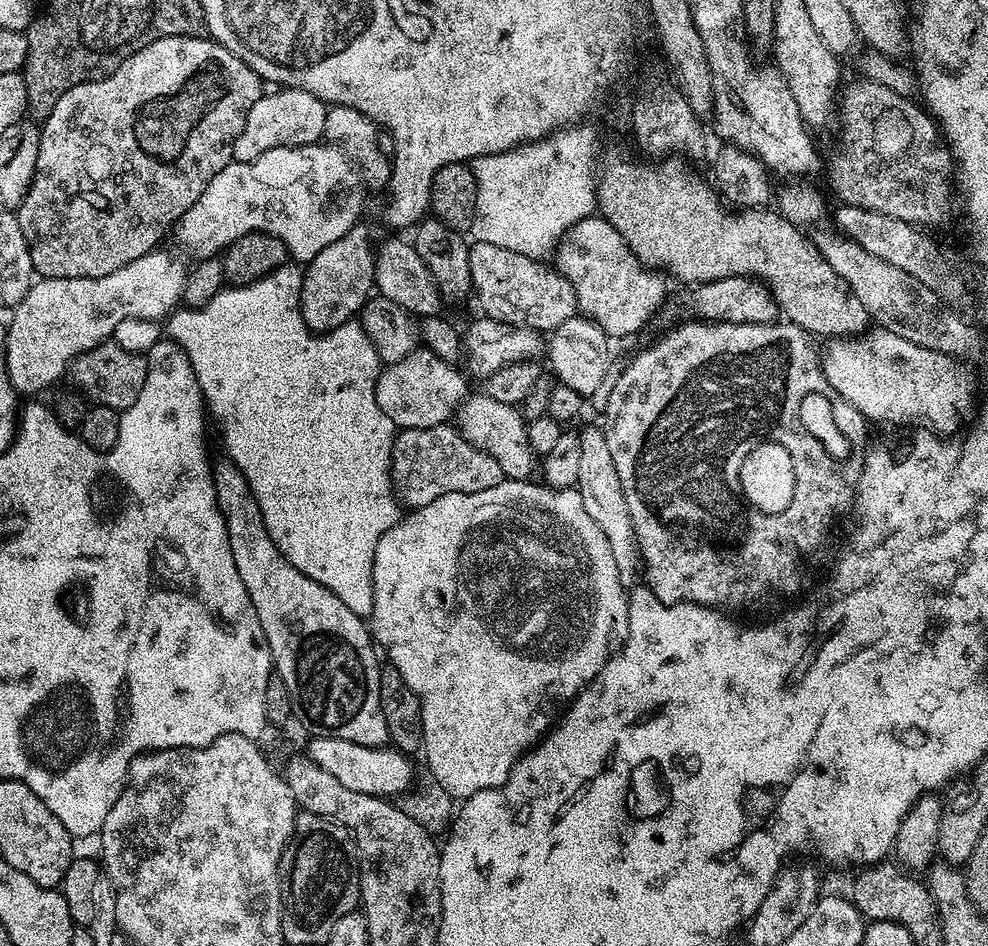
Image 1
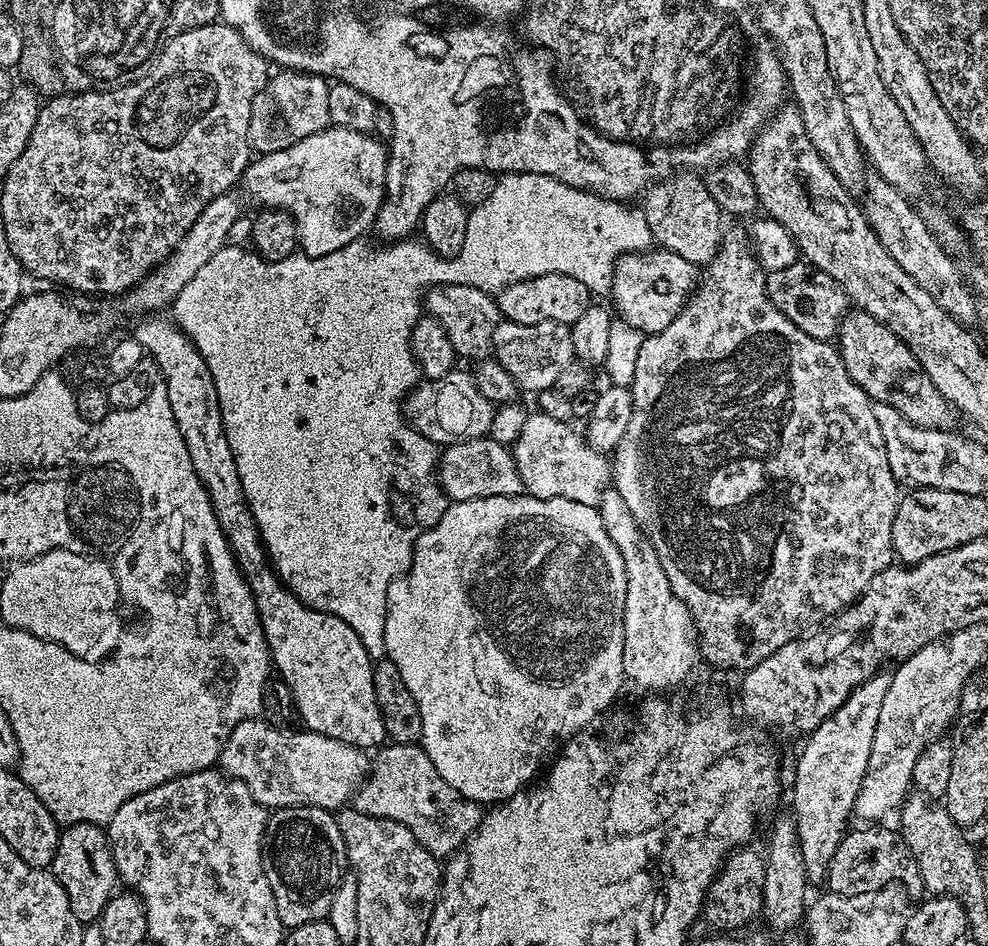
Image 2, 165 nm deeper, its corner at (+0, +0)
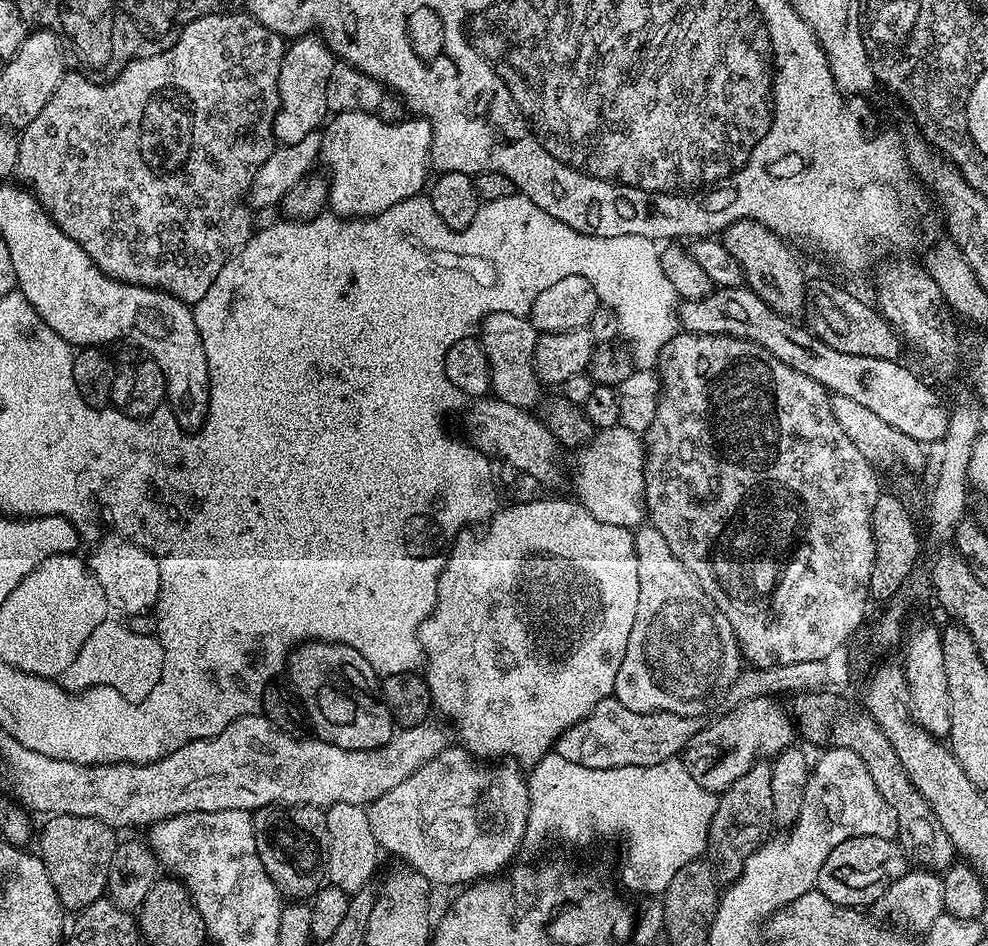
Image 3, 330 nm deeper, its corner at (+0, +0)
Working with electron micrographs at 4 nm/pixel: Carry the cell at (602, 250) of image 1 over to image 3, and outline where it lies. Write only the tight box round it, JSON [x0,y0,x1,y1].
[678,286,949,446]

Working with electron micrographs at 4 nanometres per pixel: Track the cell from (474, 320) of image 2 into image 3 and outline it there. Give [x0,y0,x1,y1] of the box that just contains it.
[478,312,542,410]

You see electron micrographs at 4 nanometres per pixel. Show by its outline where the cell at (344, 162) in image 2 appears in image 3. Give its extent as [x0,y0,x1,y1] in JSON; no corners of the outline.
[319,112,432,218]

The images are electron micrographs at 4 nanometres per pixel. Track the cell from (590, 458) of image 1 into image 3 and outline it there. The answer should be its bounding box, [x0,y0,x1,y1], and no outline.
[614,522,742,718]

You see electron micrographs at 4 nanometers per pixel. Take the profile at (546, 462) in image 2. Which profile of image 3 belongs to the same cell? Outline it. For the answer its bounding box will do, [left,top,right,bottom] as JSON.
[576,426,646,530]

